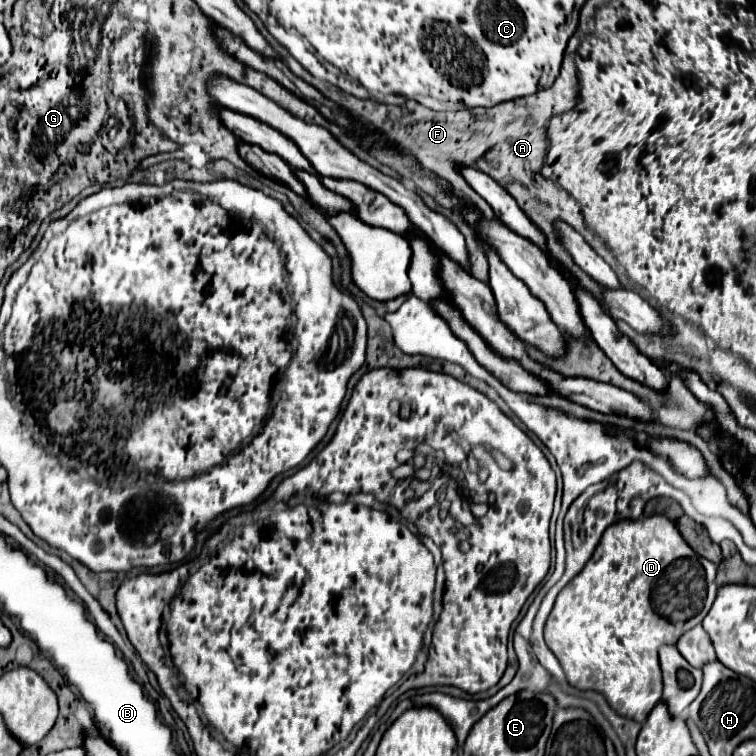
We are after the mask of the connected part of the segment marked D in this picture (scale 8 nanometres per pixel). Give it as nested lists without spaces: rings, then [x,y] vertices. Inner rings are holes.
[[[653,515],[645,520],[617,520],[615,524],[611,524],[611,528],[607,528],[607,532],[603,532],[601,542],[597,544],[597,548],[595,548],[591,560],[585,564],[583,572],[579,572],[579,576],[575,576],[575,580],[571,580],[559,592],[555,606],[553,606],[553,610],[547,618],[547,624],[545,624],[545,642],[553,650],[553,654],[559,658],[571,686],[575,686],[579,690],[597,690],[597,692],[605,694],[605,698],[619,712],[619,716],[627,716],[627,718],[633,718],[643,724],[663,694],[663,678],[661,678],[661,668],[659,668],[659,646],[661,644],[677,644],[677,640],[687,630],[691,630],[695,624],[703,622],[703,618],[711,610],[711,604],[715,602],[715,596],[719,590],[715,584],[715,574],[717,574],[717,566],[711,560],[701,558],[695,550],[691,550],[691,546],[677,532],[675,524],[671,520],[667,520],[665,516]]]

